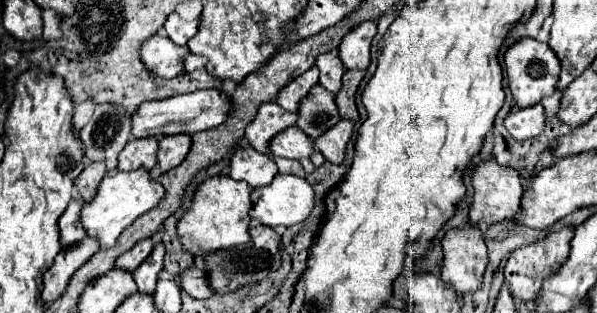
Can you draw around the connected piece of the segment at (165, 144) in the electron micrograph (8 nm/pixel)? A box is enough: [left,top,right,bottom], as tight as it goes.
[157,135,191,173]

